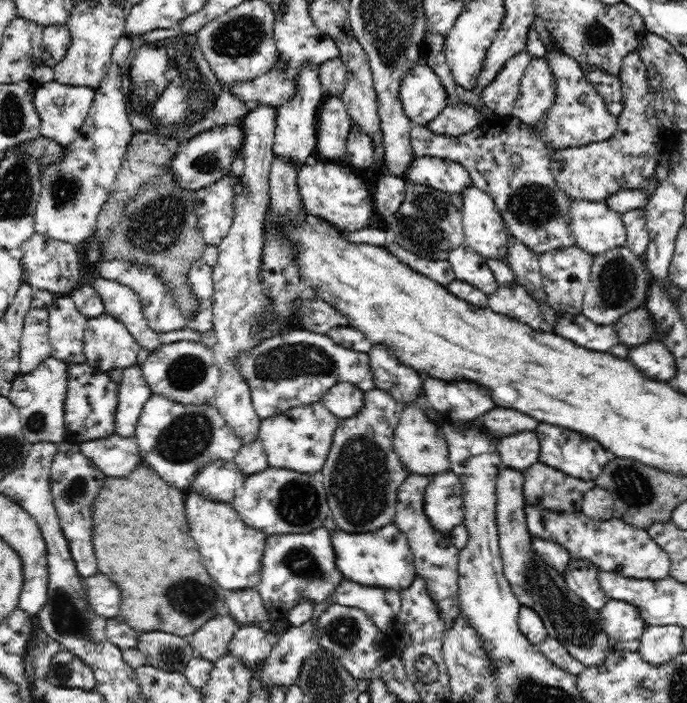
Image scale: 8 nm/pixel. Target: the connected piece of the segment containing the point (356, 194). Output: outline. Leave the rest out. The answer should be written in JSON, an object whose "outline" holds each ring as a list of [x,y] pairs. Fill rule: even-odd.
{"outline":[[[319,159],[314,166],[304,163],[298,170],[297,183],[306,214],[322,217],[341,231],[354,232],[368,227],[370,218],[376,213],[375,197],[370,197],[366,182],[337,161]]]}

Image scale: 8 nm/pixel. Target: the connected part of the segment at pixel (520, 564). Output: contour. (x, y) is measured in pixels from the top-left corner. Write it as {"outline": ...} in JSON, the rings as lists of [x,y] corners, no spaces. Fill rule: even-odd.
{"outline":[[[503,466],[495,480],[497,498],[497,530],[503,570],[520,606],[528,606],[544,621],[547,636],[561,642],[568,653],[582,661],[585,667],[600,666],[614,650],[609,636],[599,625],[599,611],[590,608],[578,595],[568,588],[562,574],[546,564],[544,559],[533,552],[533,535],[527,526],[523,491],[522,471]]]}

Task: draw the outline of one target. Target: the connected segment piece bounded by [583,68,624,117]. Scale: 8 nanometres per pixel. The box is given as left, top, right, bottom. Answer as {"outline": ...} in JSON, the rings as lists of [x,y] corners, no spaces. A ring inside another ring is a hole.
{"outline":[[[586,68],[583,72],[596,91],[604,98],[609,111],[617,117],[624,110],[624,94],[620,77],[611,76],[598,68]]]}

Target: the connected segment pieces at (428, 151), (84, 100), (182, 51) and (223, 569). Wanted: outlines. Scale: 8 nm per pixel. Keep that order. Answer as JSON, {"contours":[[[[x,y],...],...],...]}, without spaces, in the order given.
{"contours":[[[[494,116],[460,136],[442,135],[426,125],[414,125],[410,145],[416,158],[431,156],[462,164],[470,172],[473,186],[492,197],[508,230],[530,250],[541,255],[574,246],[569,229],[570,196],[557,186],[550,169],[553,149],[518,117]]],[[[56,80],[38,84],[34,105],[40,115],[40,121],[42,121],[40,135],[65,146],[74,142],[92,109],[96,92],[96,89],[88,86],[69,86]]],[[[178,26],[170,29],[151,30],[138,36],[146,43],[136,53],[130,71],[130,96],[126,98],[126,109],[134,132],[161,133],[175,138],[182,145],[194,136],[210,128],[224,124],[238,124],[248,114],[244,101],[221,88],[210,64],[205,60],[196,35],[182,32]]],[[[198,492],[186,498],[186,516],[192,538],[200,546],[202,562],[220,587],[228,592],[256,588],[261,582],[262,556],[267,535],[247,526],[230,503],[208,500]]]]}

